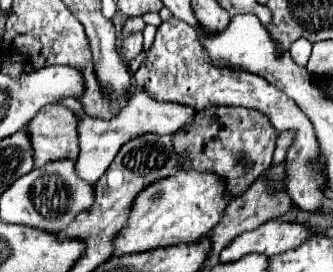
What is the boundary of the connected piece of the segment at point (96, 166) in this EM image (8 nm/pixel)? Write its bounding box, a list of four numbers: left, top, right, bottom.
[58,90,196,184]

